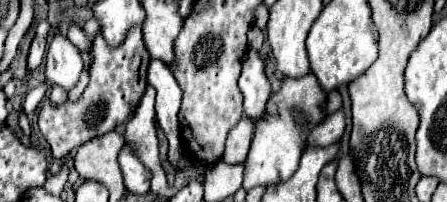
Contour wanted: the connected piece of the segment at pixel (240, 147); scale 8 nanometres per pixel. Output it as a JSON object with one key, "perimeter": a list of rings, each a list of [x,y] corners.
{"perimeter":[[[244,116],[234,126],[234,130],[230,130],[230,134],[228,134],[222,162],[226,162],[226,164],[238,164],[240,162],[242,164],[248,156],[252,134],[254,134],[254,124],[250,124],[250,120]]]}

